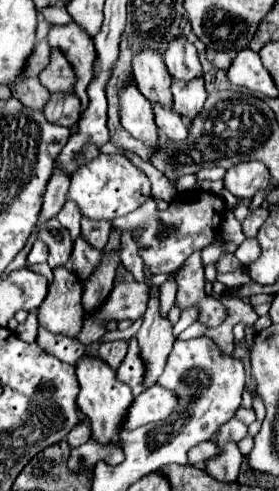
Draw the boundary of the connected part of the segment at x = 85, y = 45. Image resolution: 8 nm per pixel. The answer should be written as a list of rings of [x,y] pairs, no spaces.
[[[69,23],[69,25],[51,25],[51,31],[47,33],[47,43],[53,49],[59,49],[73,65],[77,73],[75,95],[81,99],[83,107],[87,107],[87,83],[93,77],[93,61],[95,61],[93,39],[87,37],[85,31],[81,31],[75,23]]]

